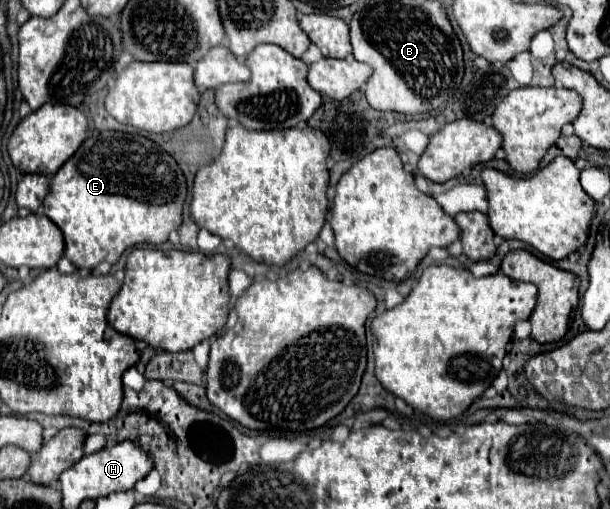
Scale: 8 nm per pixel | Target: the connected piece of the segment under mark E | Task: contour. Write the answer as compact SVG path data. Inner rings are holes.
M95 131L91 133L75 155L51 177L51 189L43 199L43 213L63 231L65 257L77 269L93 269L101 261L115 263L117 257L133 245L167 241L169 233L181 225L183 201L187 197L185 177L173 157L157 143L139 133Z

